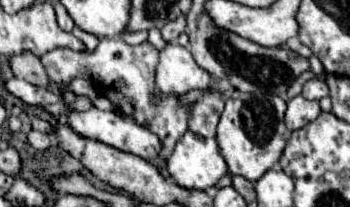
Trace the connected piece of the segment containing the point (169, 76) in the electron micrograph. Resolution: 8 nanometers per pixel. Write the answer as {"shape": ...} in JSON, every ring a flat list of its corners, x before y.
{"shape":[[168,43,160,51,152,103,160,103,162,95,180,97,190,89,206,89,208,85,210,75,196,65,192,53,186,47,178,43]]}

